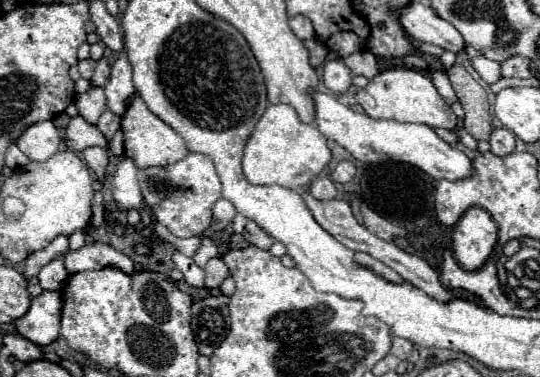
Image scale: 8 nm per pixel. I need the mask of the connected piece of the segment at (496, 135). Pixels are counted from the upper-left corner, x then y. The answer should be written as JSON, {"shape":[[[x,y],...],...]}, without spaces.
{"shape":[[[494,129],[492,137],[490,137],[490,145],[492,145],[492,153],[498,157],[506,157],[514,151],[514,135],[508,129]]]}

